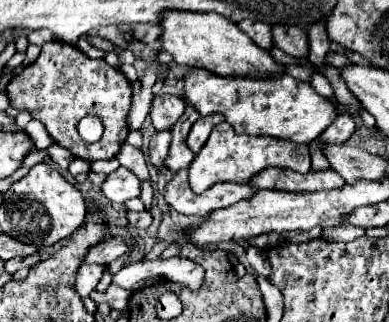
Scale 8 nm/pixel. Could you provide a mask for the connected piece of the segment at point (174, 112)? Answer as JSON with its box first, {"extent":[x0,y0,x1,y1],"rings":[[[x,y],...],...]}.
{"extent":[149,95,185,131],"rings":[[[173,95],[155,97],[151,103],[151,113],[149,113],[153,127],[157,131],[169,131],[179,121],[179,117],[183,115],[183,111],[185,111],[183,105],[185,105],[183,99],[173,97]]]}

